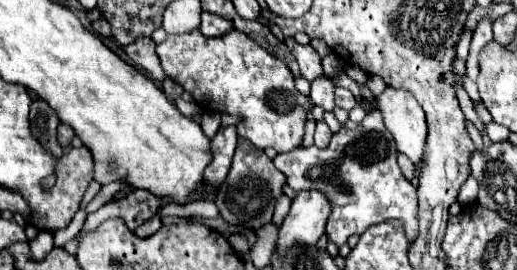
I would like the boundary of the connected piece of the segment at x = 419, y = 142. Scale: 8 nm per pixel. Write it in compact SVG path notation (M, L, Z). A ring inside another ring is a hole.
M386 87L384 93L378 95L376 105L382 111L386 129L394 135L398 151L418 167L428 137L426 117L418 101L408 91Z

